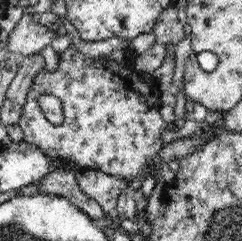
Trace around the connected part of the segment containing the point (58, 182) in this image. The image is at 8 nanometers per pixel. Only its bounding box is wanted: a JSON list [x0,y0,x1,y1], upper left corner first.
[38,169,109,220]

